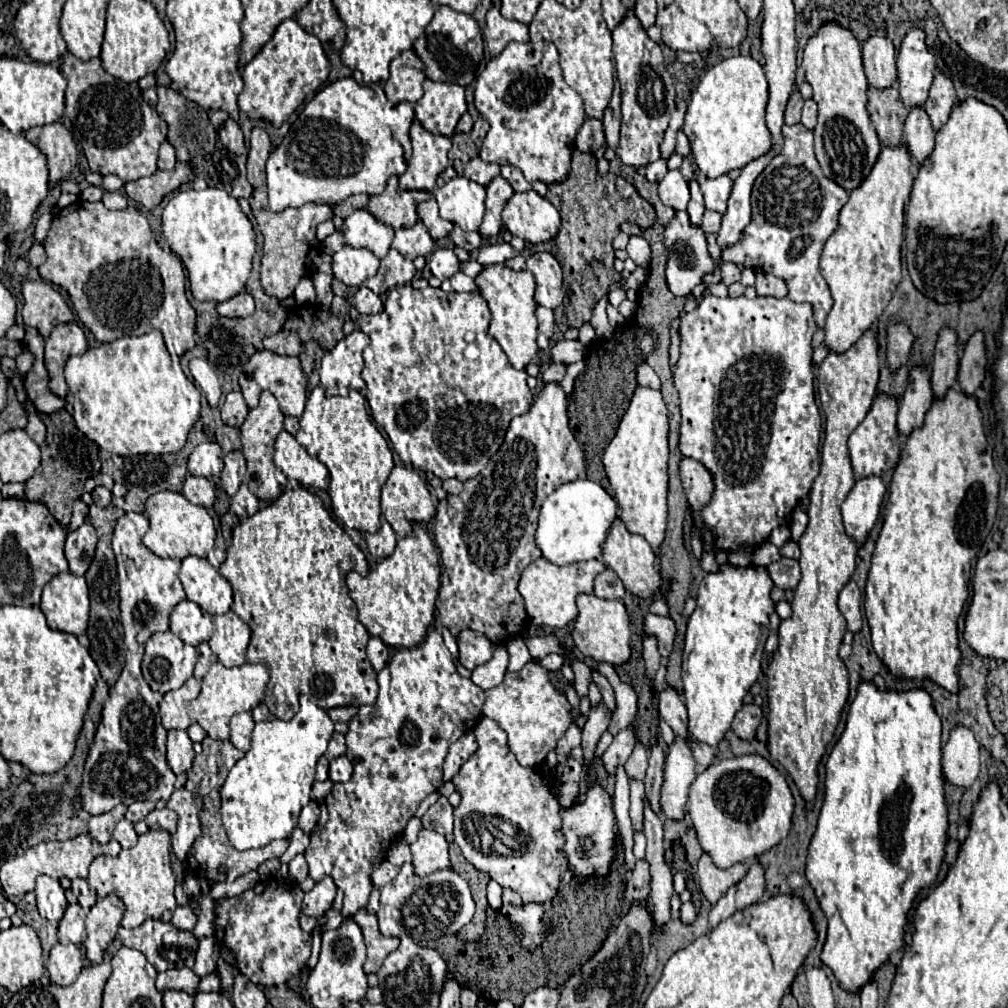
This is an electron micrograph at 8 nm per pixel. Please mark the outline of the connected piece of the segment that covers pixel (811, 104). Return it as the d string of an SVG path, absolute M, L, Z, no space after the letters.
M813 98L805 100L805 106L803 106L803 116L801 116L801 124L809 130L815 128L815 122L817 122L817 104Z

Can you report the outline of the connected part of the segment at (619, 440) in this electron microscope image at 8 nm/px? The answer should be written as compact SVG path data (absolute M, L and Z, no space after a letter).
M639 386L617 428L615 438L603 454L609 484L615 492L617 504L621 506L621 520L629 532L643 536L655 552L659 552L659 546L665 538L667 522L667 434L667 406L661 398L661 392Z

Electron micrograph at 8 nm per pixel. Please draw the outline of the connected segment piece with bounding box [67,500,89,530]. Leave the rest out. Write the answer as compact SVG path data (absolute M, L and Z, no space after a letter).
M75 500L75 504L73 504L73 516L71 516L71 522L69 522L67 530L77 530L85 522L87 510L89 508L87 508L87 504L83 500Z

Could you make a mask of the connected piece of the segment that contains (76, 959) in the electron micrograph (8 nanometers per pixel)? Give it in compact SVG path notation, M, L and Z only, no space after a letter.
M55 944L51 948L47 970L51 974L51 982L59 986L69 986L81 972L83 958L75 944Z

